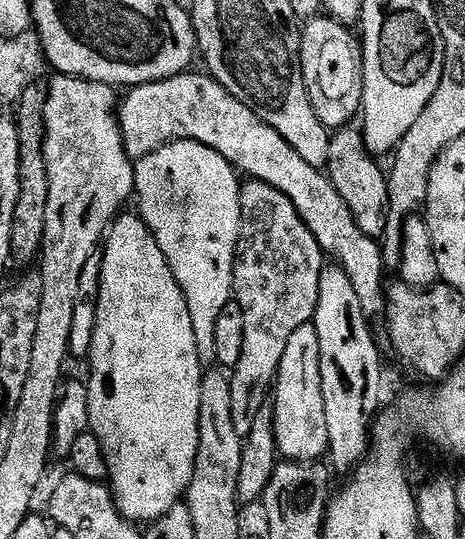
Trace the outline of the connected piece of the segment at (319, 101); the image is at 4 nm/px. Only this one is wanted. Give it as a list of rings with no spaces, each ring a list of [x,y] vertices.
[[[318,16],[310,18],[301,26],[301,69],[305,71],[305,87],[307,96],[311,100],[311,108],[315,108],[315,116],[324,124],[325,129],[336,132],[343,126],[354,121],[353,117],[361,114],[361,101],[365,91],[365,77],[363,76],[363,60],[361,43],[358,35],[353,34],[341,22],[333,18]]]

